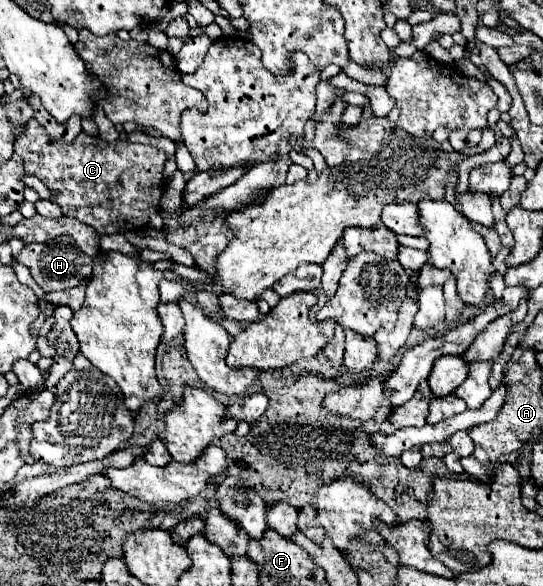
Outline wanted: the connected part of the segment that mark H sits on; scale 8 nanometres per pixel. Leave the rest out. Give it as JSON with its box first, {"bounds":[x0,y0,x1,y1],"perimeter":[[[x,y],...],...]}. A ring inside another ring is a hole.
{"bounds":[18,236,94,292],"perimeter":[[[60,236],[60,238],[46,242],[46,244],[26,244],[24,250],[20,252],[18,260],[30,268],[34,280],[38,282],[38,286],[44,292],[74,288],[82,278],[92,274],[92,266],[94,266],[94,258],[84,254],[78,246],[72,246],[70,236]]]}

